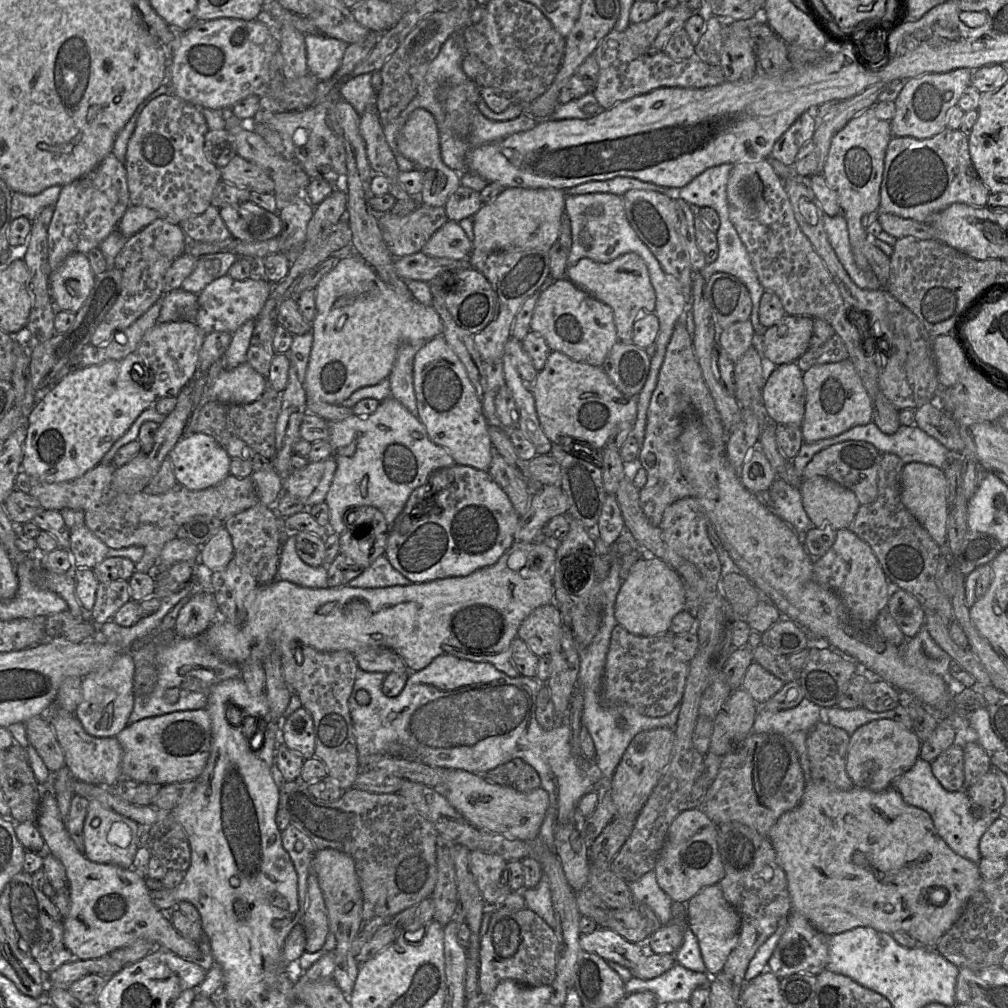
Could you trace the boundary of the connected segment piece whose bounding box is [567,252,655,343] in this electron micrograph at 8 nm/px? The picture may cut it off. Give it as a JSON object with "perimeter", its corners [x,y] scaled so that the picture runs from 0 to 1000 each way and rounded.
{"perimeter":[[[629,250],[615,253],[604,261],[593,261],[584,256],[577,256],[563,266],[563,276],[572,285],[607,306],[613,338],[627,340],[630,317],[636,312],[648,311],[650,308],[650,290],[642,264]]]}

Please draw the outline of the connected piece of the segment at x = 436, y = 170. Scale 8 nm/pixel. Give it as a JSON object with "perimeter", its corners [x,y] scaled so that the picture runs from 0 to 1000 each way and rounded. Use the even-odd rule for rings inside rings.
{"perimeter":[[[421,107],[411,109],[396,132],[394,145],[397,152],[420,173],[421,184],[416,193],[417,201],[440,205],[445,195],[457,185],[458,172],[444,166],[438,157],[436,130],[431,115]]]}

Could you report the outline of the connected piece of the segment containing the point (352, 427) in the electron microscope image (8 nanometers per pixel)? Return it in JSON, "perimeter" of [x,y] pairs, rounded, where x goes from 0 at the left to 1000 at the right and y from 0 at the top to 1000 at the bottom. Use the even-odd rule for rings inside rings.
{"perimeter":[[[389,393],[377,399],[374,407],[366,413],[349,412],[341,417],[326,420],[324,438],[327,439],[328,453],[332,455],[334,464],[322,499],[326,503],[325,522],[327,527],[336,532],[343,525],[340,512],[346,509],[349,503],[371,503],[377,506],[382,512],[386,528],[389,527],[391,519],[408,489],[423,480],[428,469],[438,464],[446,464],[451,460],[440,443],[433,441],[427,437],[418,417]]]}

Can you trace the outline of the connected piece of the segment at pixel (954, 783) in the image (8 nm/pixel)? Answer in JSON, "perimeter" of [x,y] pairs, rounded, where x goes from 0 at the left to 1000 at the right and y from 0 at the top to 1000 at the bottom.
{"perimeter":[[[945,738],[924,756],[926,769],[939,785],[957,784],[955,740]]]}

